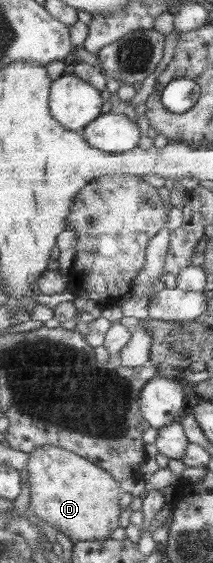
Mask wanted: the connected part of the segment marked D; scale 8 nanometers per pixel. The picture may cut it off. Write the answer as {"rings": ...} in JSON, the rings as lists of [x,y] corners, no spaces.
{"rings":[[[43,444],[36,446],[29,454],[26,469],[30,483],[29,505],[34,515],[51,526],[55,525],[58,531],[69,537],[73,543],[109,539],[111,533],[119,527],[119,517],[121,517],[119,498],[122,496],[123,490],[119,486],[119,481],[105,471],[105,468],[85,459],[85,456],[62,447]]]}

